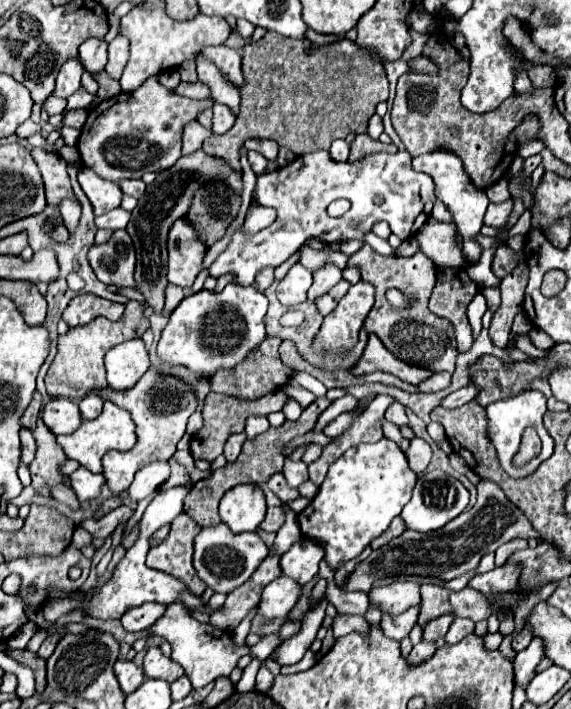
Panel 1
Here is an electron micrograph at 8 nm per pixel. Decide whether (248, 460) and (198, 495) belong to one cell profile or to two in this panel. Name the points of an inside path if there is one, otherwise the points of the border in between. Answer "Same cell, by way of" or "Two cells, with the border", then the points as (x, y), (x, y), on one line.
Same cell, by way of (226, 483)

